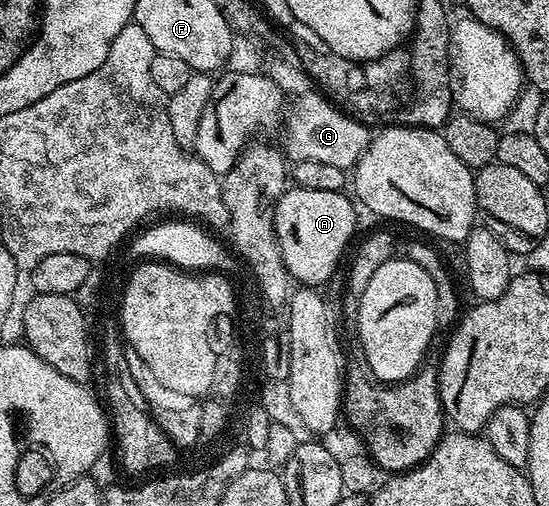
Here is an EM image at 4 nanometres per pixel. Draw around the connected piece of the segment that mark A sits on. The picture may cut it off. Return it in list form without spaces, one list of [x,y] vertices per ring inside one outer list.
[[[295,186],[289,187],[275,202],[273,228],[276,242],[281,248],[282,262],[288,275],[297,285],[321,286],[335,274],[344,256],[344,247],[353,243],[355,207],[353,197],[344,192],[306,190]]]

